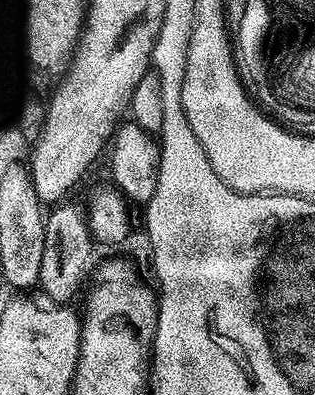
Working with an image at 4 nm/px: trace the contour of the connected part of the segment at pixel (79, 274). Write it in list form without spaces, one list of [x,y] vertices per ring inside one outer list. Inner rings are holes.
[[[64,206],[53,207],[51,211],[47,213],[44,222],[44,249],[42,250],[41,270],[38,281],[38,288],[41,288],[41,290],[52,299],[49,301],[56,306],[67,305],[69,303],[68,299],[70,299],[80,287],[82,287],[81,289],[85,287],[84,278],[87,274],[89,277],[90,271],[94,266],[94,263],[92,264],[92,248],[94,249],[94,241],[92,235],[88,233],[88,224],[85,215],[81,212],[81,209],[79,212],[76,208],[60,207]]]

